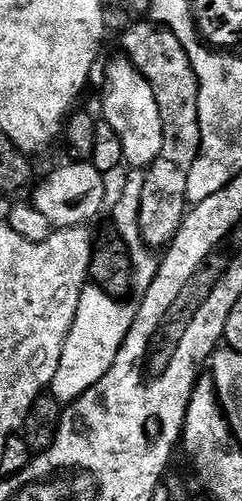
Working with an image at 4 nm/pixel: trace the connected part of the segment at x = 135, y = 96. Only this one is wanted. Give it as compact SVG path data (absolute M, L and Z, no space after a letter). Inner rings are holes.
M118 53L106 67L108 87L102 93L102 119L108 123L122 141L127 166L146 169L162 151L162 119L157 98L150 83L127 55Z

